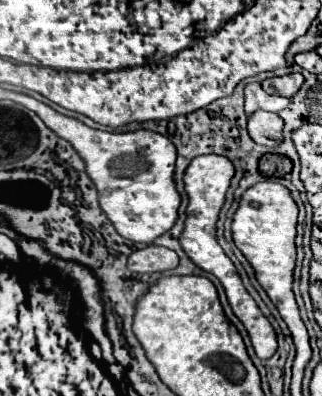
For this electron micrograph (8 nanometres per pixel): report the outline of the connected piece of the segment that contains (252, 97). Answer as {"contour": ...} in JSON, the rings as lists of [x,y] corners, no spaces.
{"contour":[[[253,81],[253,83],[249,83],[249,85],[245,87],[245,111],[247,111],[247,115],[255,113],[257,109],[279,113],[279,111],[285,109],[289,103],[291,103],[291,99],[287,99],[287,97],[265,93],[265,91],[261,89],[261,83],[257,83],[257,81]]]}

